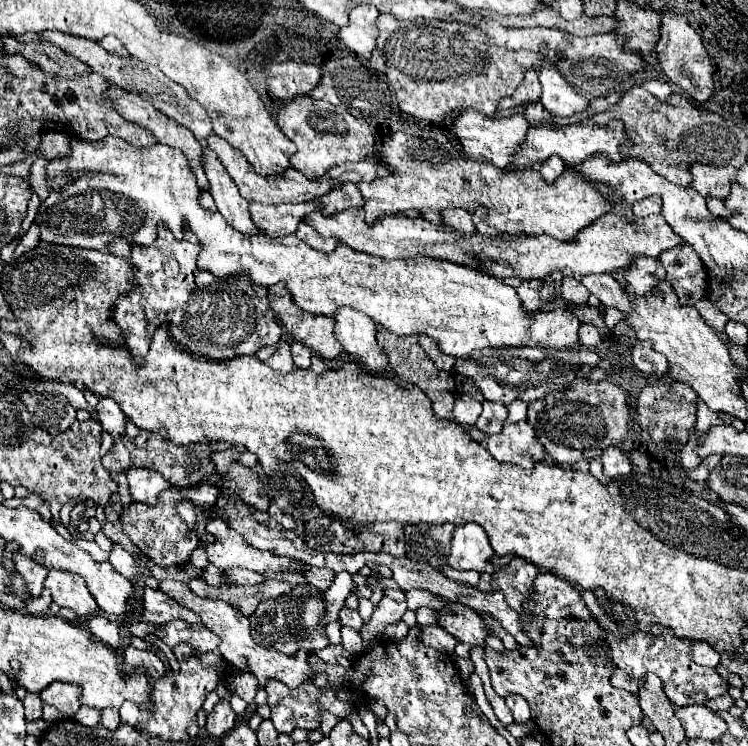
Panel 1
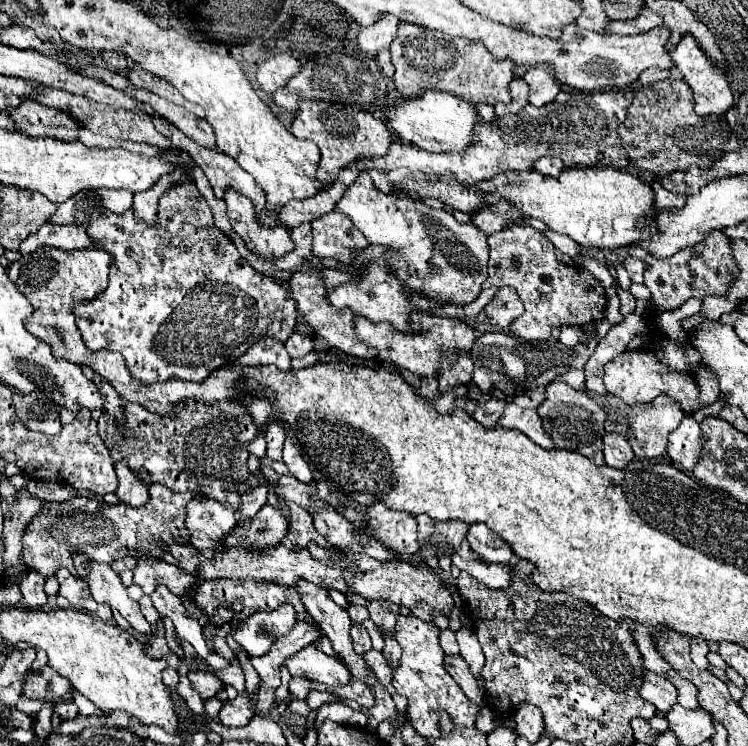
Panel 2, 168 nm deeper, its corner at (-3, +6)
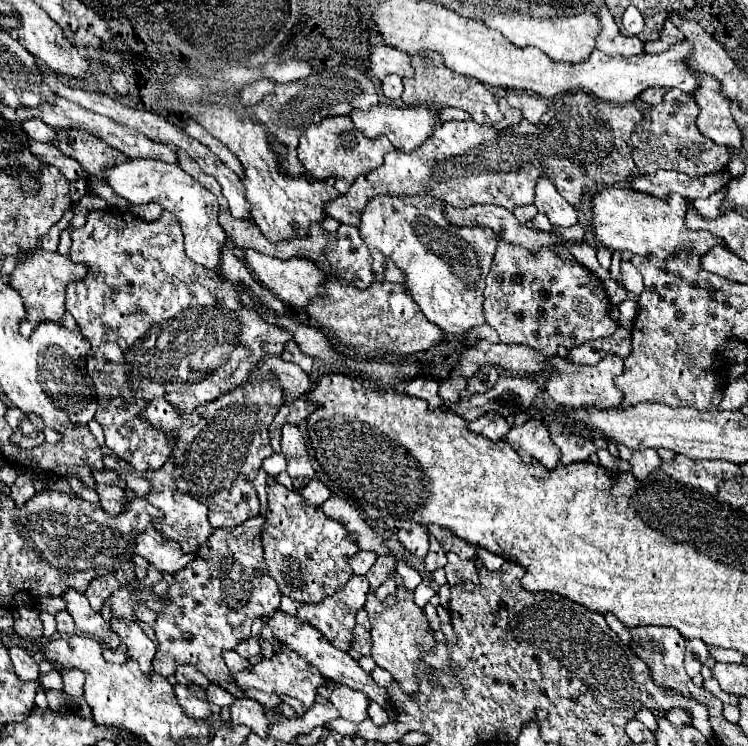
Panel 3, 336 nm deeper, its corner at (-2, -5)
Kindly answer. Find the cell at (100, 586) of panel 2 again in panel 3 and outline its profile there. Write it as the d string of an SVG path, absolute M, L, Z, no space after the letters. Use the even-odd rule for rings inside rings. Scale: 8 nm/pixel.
M113 616L111 618L111 628L113 628L113 632L119 634L121 642L129 648L127 658L135 660L143 674L149 674L151 672L151 660L155 656L155 646L147 638L147 634L141 630L141 626L137 622Z

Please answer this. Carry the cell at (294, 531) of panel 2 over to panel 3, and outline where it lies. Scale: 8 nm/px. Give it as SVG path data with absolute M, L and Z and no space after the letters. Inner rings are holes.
M271 484L269 492L269 506L265 510L265 532L263 532L263 546L265 546L265 560L269 566L269 576L277 582L281 594L291 596L297 602L321 602L337 592L311 592L311 574L329 574L335 576L341 572L341 588L353 576L347 558L357 552L357 546L347 538L347 532L341 522L331 520L319 512L313 504L303 500L301 494L287 490L281 484ZM319 570L319 572L317 572ZM325 570L325 572L323 572ZM297 574L297 576L295 576ZM303 574L303 576L301 576ZM307 578L309 590L301 588L303 584L295 584L293 580Z

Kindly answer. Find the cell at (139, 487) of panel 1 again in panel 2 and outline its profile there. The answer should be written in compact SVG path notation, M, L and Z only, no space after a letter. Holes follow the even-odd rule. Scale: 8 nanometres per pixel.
M116 461L116 475L118 475L118 487L116 497L122 503L139 507L148 503L150 496L148 487L142 485L142 481L128 469L126 461Z

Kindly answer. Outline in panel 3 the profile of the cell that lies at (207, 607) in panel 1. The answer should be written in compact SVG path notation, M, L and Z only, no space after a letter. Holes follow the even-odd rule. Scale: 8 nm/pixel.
M329 678L323 680L323 686L329 690L329 700L341 712L341 718L349 722L363 722L367 718L369 698L363 692L353 692L351 688L345 688Z

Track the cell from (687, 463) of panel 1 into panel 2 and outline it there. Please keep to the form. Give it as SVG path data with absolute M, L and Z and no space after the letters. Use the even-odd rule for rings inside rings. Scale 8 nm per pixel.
M705 366L697 367L695 377L700 386L699 399L703 406L710 406L719 395L719 383L715 374Z

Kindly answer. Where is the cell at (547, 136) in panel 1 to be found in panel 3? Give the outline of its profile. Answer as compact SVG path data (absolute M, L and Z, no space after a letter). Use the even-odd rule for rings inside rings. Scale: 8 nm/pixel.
M571 92L553 98L539 124L521 120L515 126L497 130L473 120L451 120L437 128L425 148L417 148L411 154L401 150L385 154L381 168L357 176L347 194L325 206L325 216L335 218L341 224L357 226L367 198L377 194L431 194L447 204L455 204L455 208L495 204L513 210L523 204L533 204L535 182L541 174L549 176L557 184L561 196L579 208L579 204L585 202L585 192L589 192L589 188L599 188L601 184L613 186L633 176L635 164L629 138L641 118L641 112L632 102L611 104L593 100L585 92Z

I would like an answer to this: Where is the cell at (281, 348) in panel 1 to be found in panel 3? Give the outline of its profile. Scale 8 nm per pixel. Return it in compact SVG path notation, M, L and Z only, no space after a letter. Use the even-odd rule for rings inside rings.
M275 378L273 382L249 380L213 402L197 406L189 414L183 410L179 412L177 406L167 404L165 400L153 400L139 416L153 428L161 428L163 434L173 438L173 456L159 470L143 474L143 478L151 482L151 492L159 492L165 486L189 492L195 500L201 500L207 504L207 508L211 508L213 528L235 528L237 524L257 516L259 500L253 480L263 458L273 454L269 444L269 426L281 404L283 390ZM217 412L221 412L225 418L221 424ZM175 466L185 466L187 470Z

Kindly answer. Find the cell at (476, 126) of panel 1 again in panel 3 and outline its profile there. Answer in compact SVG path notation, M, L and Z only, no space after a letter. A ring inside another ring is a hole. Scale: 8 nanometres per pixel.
M379 104L369 108L367 112L353 110L351 120L367 138L377 138L379 134L385 134L391 144L401 152L413 152L415 148L423 146L435 132L435 124L439 122L439 112L429 106L409 106L409 108L395 108L387 104Z

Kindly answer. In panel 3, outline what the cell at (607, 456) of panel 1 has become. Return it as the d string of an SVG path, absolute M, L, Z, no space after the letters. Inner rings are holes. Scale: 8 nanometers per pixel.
M597 450L599 464L609 472L631 472L631 464L621 456L611 456L607 450Z

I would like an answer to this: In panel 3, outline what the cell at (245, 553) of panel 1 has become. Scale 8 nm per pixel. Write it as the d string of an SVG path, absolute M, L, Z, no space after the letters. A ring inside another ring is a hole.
M165 488L147 494L147 500L165 514L161 526L155 528L161 530L163 536L179 542L183 552L195 552L211 536L213 526L207 520L209 510L189 494Z

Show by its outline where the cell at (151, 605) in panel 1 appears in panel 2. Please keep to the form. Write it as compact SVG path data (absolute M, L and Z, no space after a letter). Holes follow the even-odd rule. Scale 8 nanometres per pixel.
M214 579L214 581L200 581L198 583L198 593L196 593L196 603L208 613L214 615L216 609L220 605L230 607L236 613L236 621L246 619L250 613L254 611L268 611L268 609L276 609L278 605L284 603L292 603L298 621L314 621L314 617L306 611L306 607L302 605L302 599L296 591L296 587L288 587L288 585L278 585L278 583L270 583L270 581L256 581L256 579Z

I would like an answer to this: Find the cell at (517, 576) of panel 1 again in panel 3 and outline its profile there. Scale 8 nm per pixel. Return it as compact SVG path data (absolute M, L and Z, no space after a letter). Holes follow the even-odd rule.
M447 552L447 564L445 564L445 572L447 572L447 582L451 586L469 580L473 584L479 584L479 570L475 566L473 560L463 560L453 552Z

